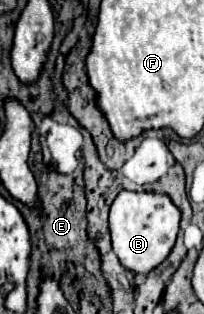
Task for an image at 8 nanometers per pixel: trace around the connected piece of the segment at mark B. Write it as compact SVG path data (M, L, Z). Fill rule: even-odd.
M120 191L110 207L112 247L120 263L140 275L158 267L172 251L180 229L180 209L164 193L154 191Z

